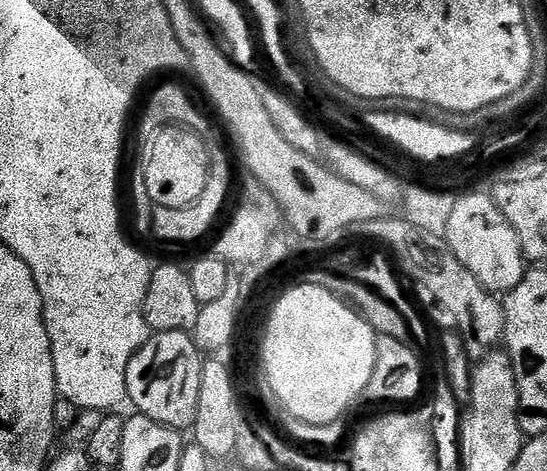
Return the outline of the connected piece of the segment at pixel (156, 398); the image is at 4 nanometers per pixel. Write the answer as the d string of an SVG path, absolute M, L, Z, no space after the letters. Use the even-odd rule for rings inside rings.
M186 331L154 333L127 368L127 398L133 401L132 409L172 430L192 431L199 412L202 365L202 351Z

